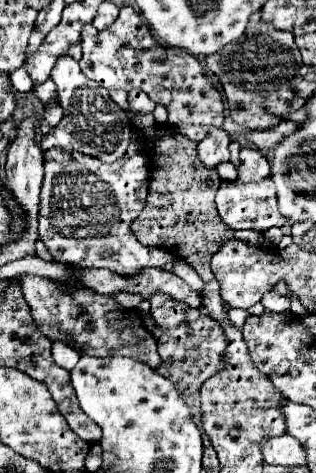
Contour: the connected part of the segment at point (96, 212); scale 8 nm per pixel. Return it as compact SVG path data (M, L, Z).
M137 132L131 134L133 140L123 158L113 164L103 164L87 154L79 152L63 152L59 148L51 148L43 154L45 178L41 186L41 202L39 202L39 238L49 248L55 262L89 266L89 268L109 268L121 276L133 276L145 266L155 266L163 270L171 270L173 254L161 248L149 248L137 242L131 234L129 224L143 210L147 188L149 188L149 158L143 152L141 136Z

